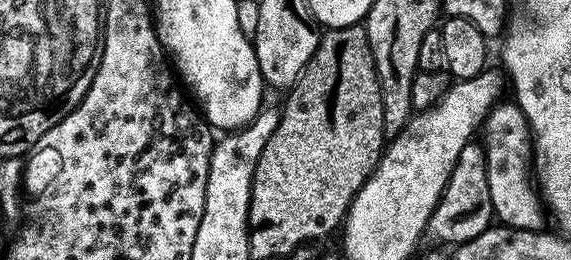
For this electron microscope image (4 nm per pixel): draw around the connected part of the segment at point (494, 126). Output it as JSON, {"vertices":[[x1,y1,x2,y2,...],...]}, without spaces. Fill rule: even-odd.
{"vertices":[[516,102,505,103,498,103,483,125,483,134,485,132,487,136,484,149,487,186,491,190,489,201,493,203,494,217,504,227,541,230,546,227,545,208,541,205,543,196,535,183,535,172,529,169,529,163,535,160,535,135,519,105]]}

